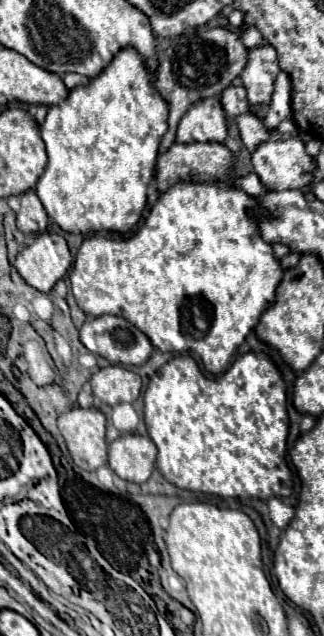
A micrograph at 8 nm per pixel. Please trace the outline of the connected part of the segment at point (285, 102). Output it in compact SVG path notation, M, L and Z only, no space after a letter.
M276 79L274 83L274 95L270 101L268 115L264 119L266 127L278 125L286 117L292 115L292 99L290 99L290 79Z

